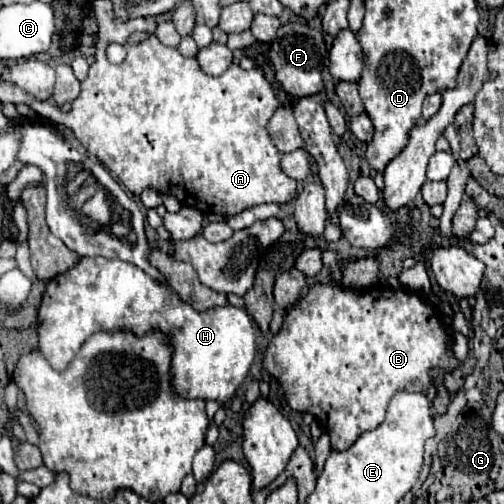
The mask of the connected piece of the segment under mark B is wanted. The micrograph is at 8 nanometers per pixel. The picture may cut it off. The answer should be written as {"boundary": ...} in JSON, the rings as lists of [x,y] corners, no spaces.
{"boundary":[[[315,284],[287,310],[281,330],[267,346],[263,366],[271,376],[281,380],[289,406],[297,412],[313,414],[321,428],[329,430],[333,450],[347,450],[363,432],[383,422],[387,402],[395,392],[427,392],[431,384],[429,368],[445,368],[451,372],[457,366],[451,340],[451,334],[443,330],[441,312],[413,290],[405,292],[393,290],[391,286],[373,286],[355,294],[343,286]]]}

